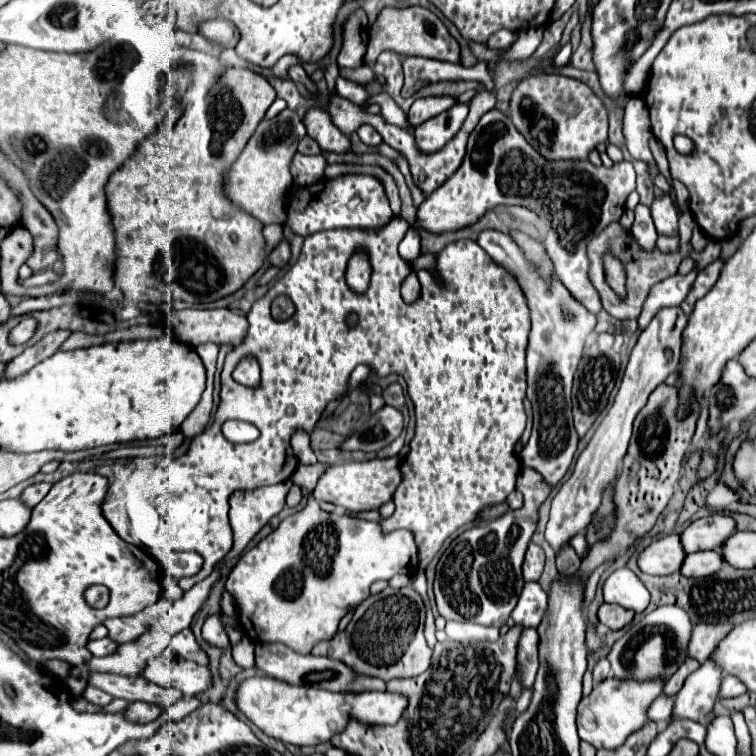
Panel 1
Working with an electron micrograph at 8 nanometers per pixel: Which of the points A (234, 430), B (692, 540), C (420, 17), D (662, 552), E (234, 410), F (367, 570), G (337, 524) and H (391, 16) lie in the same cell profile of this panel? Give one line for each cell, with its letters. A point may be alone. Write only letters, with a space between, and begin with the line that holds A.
A
B
C H
D
E
F G

